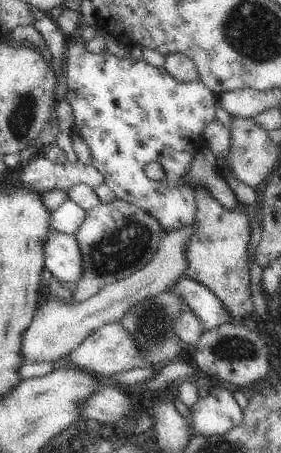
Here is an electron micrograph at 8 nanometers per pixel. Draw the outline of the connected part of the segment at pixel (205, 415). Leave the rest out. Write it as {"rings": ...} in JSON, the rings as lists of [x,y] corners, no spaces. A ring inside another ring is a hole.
{"rings":[[[210,388],[205,398],[200,398],[191,408],[189,421],[192,434],[212,436],[230,432],[243,419],[243,410],[230,391]]]}

